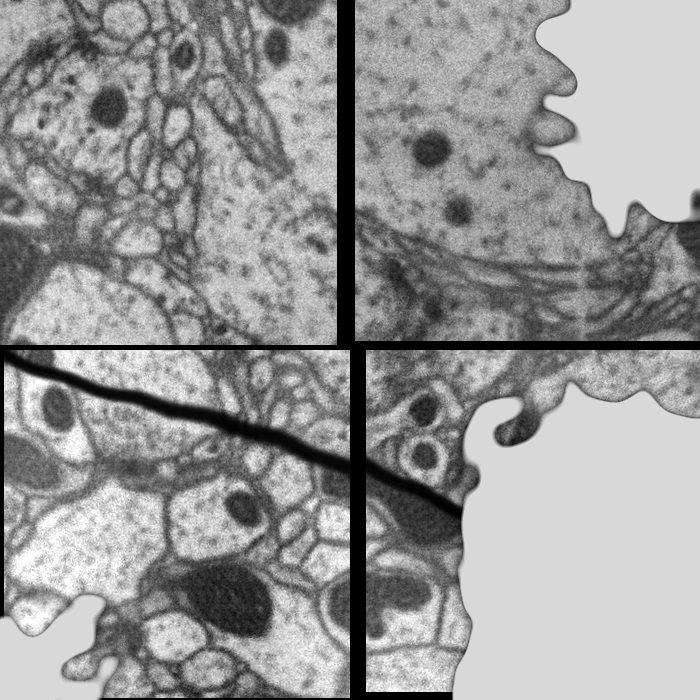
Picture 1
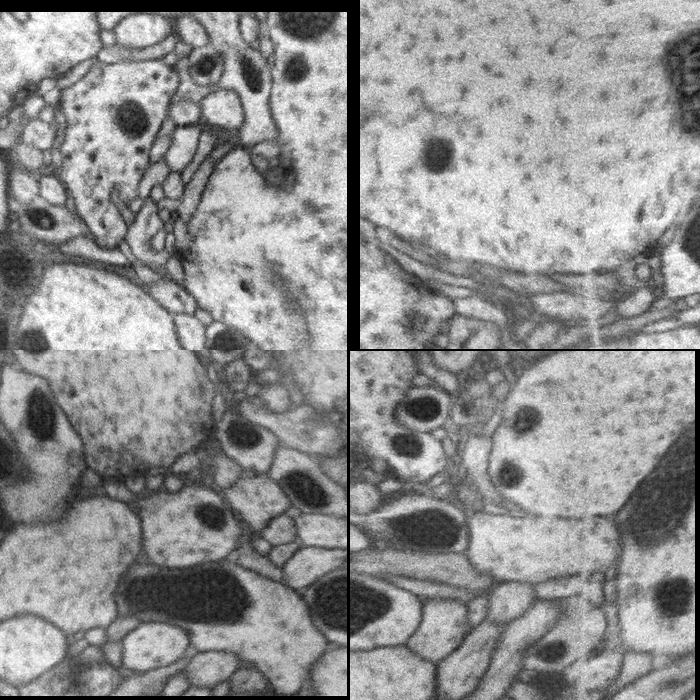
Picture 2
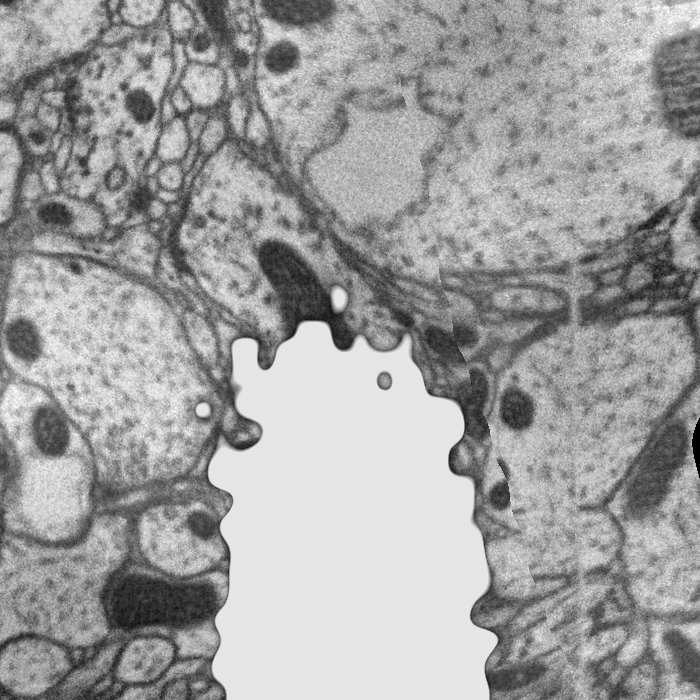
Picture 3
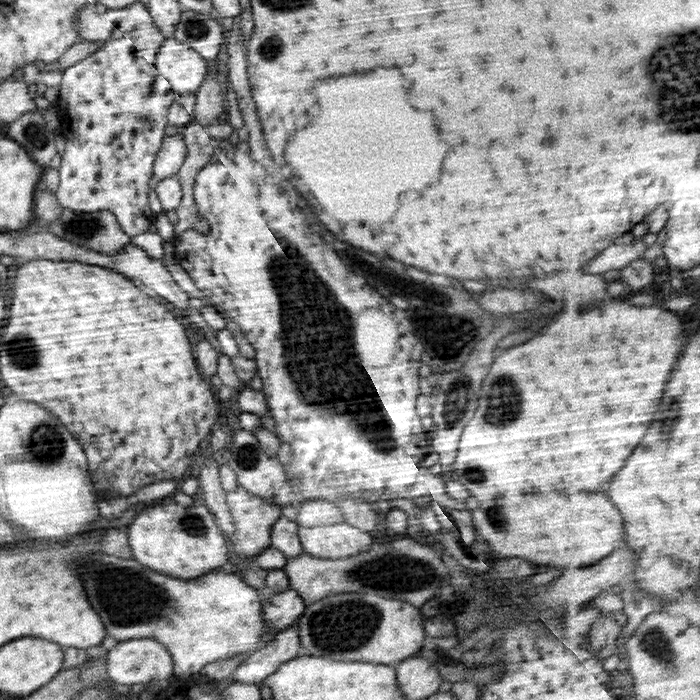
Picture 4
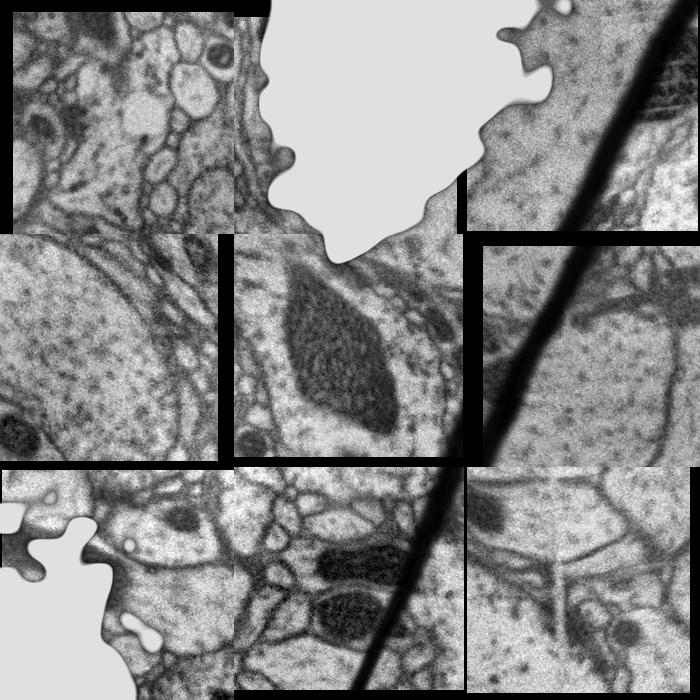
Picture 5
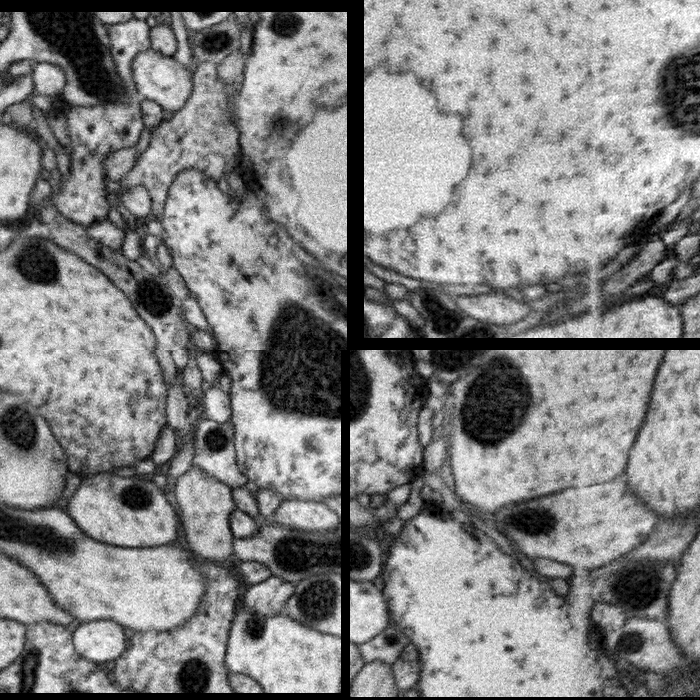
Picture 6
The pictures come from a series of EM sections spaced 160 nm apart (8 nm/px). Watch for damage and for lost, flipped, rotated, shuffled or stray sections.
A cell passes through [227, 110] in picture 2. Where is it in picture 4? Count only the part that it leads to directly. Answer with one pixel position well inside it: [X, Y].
[184, 71]

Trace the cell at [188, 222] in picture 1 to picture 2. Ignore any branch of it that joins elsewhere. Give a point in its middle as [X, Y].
[190, 202]

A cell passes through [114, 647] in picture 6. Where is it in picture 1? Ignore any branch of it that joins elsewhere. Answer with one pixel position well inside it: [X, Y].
[171, 637]

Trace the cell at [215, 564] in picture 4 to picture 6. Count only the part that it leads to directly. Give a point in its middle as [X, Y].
[124, 512]

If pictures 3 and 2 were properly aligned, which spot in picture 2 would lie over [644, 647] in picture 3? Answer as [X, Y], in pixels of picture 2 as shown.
[641, 665]

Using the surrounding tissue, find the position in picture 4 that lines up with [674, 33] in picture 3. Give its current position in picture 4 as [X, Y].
[673, 25]

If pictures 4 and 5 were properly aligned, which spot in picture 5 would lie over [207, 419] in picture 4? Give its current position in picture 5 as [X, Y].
[199, 411]

